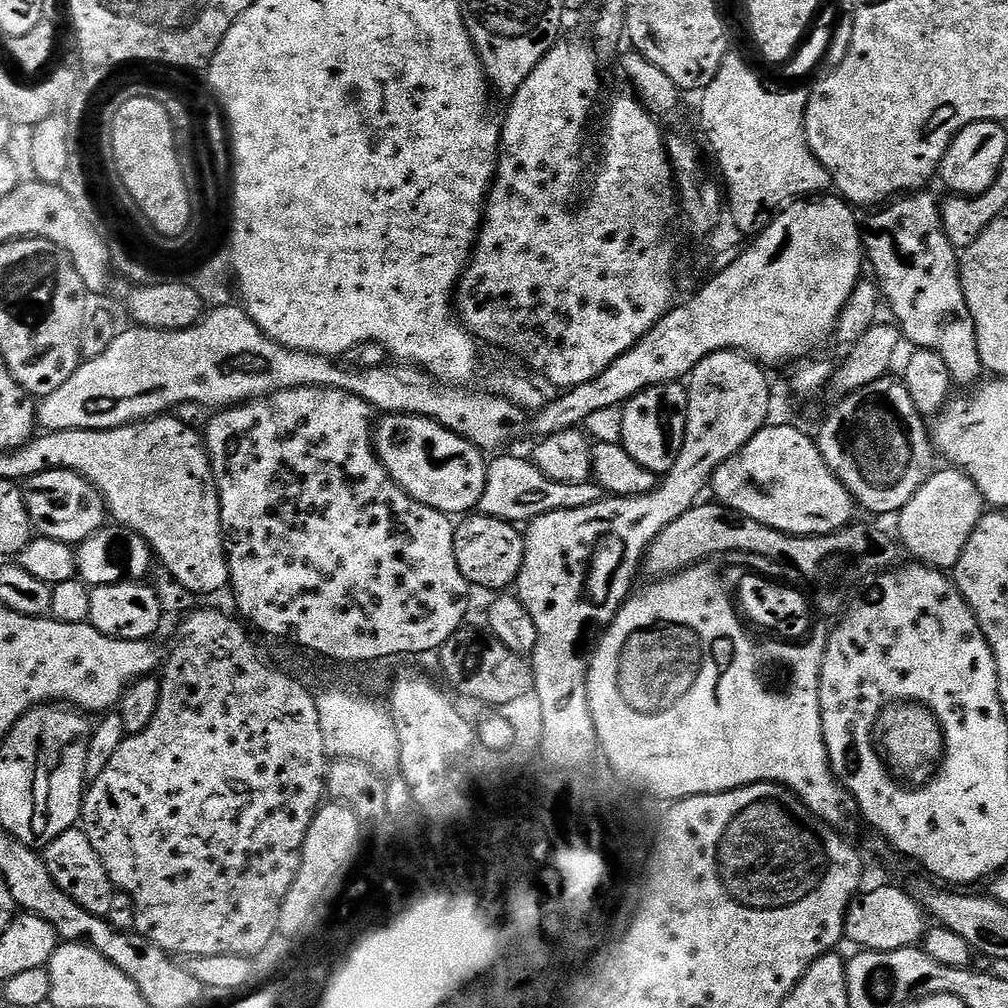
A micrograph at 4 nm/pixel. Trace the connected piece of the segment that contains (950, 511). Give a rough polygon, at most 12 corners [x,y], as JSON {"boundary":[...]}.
{"boundary":[[933,471],[898,513],[898,540],[955,569],[986,514],[965,472]]}

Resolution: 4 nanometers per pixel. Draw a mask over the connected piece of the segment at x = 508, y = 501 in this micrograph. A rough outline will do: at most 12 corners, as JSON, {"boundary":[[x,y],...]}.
{"boundary":[[525,457],[487,465],[479,515],[517,526],[606,496],[554,482]]}

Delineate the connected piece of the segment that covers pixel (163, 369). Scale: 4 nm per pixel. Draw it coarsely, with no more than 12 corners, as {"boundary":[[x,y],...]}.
{"boundary":[[236,302],[117,331],[37,403],[44,432],[341,388],[481,450],[529,413],[423,368],[345,368]]}

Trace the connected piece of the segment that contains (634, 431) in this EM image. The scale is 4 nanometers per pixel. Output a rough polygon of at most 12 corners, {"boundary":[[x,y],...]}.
{"boundary":[[652,384],[622,408],[620,443],[663,474],[684,445],[688,390]]}

